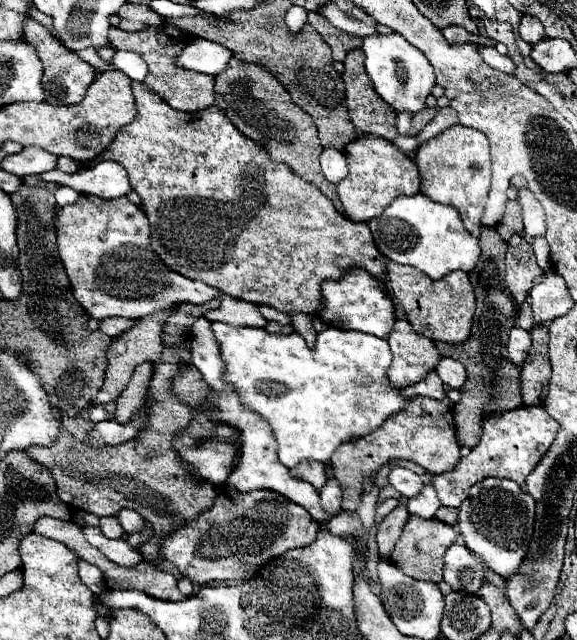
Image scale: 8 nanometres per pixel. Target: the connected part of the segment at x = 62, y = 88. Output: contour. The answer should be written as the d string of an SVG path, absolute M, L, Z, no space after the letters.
M30 19L24 27L24 39L26 43L30 43L44 67L44 77L42 77L42 87L46 93L46 103L50 105L74 105L80 103L86 95L86 89L90 87L90 83L96 79L96 69L92 65L88 65L86 61L82 61L74 51L66 49L64 45L60 45L50 31L46 31L40 23L36 23L34 19Z

